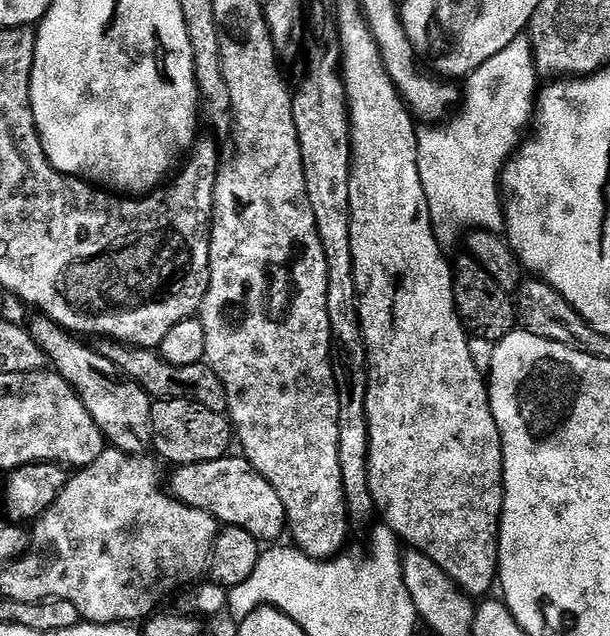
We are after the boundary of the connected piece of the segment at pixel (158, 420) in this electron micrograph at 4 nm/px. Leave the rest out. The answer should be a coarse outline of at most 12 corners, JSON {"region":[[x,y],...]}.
{"region":[[184,395],[154,400],[152,452],[173,467],[230,452],[228,416]]}

